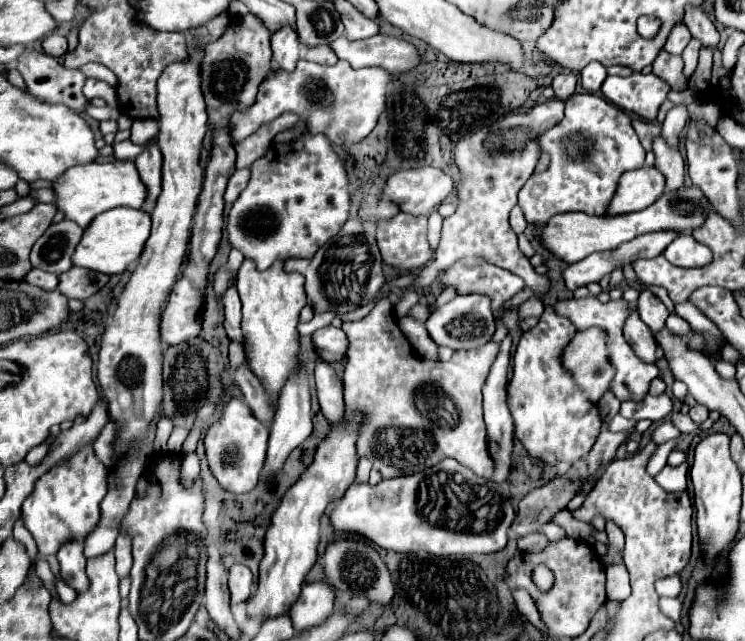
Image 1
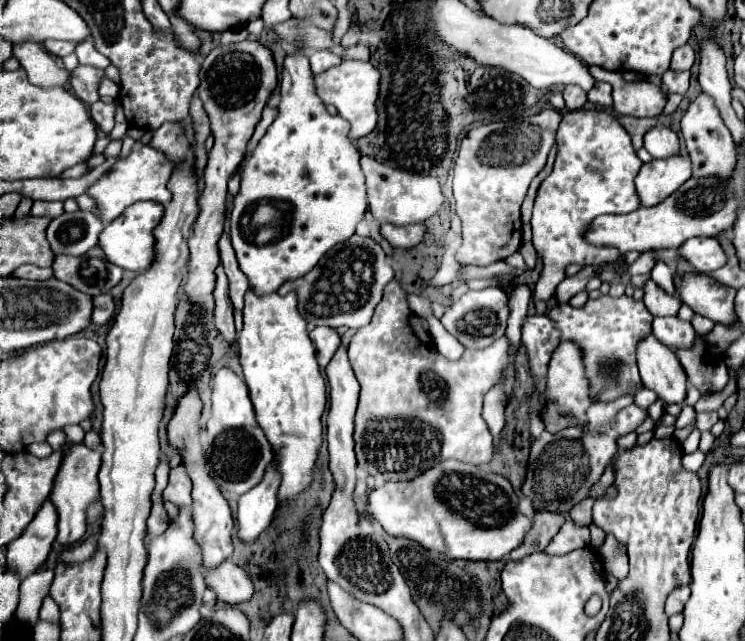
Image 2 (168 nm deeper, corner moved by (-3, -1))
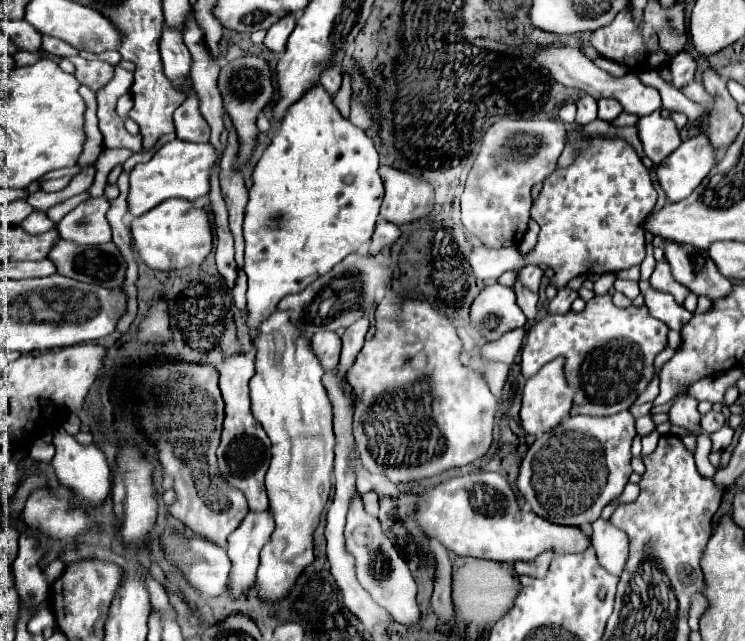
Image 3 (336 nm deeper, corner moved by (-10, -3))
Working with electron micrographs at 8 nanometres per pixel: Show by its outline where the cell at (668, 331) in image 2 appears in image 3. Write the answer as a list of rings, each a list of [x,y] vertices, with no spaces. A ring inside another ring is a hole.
[[[639,282],[639,286],[641,286],[641,292],[645,296],[645,306],[649,308],[651,316],[665,322],[671,330],[679,332],[683,328],[683,324],[687,324],[693,318],[691,312],[687,312],[683,306],[675,304],[673,296],[667,296],[663,292],[655,292],[649,286],[649,282]]]

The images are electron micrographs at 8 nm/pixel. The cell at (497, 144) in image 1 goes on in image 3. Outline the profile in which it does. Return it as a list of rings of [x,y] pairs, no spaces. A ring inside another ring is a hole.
[[[505,116],[505,118],[499,118],[499,120],[495,120],[493,124],[489,124],[489,128],[485,130],[483,140],[481,140],[481,152],[479,152],[479,156],[477,156],[477,160],[475,160],[475,164],[473,164],[473,168],[471,168],[471,172],[469,172],[469,176],[467,176],[465,190],[463,190],[463,194],[461,194],[461,222],[463,222],[463,226],[467,228],[469,234],[477,236],[477,238],[483,242],[485,248],[505,248],[505,246],[519,246],[519,244],[521,244],[521,240],[523,240],[523,236],[525,236],[525,232],[527,232],[527,222],[529,222],[531,188],[533,188],[537,182],[543,182],[543,180],[555,170],[557,158],[561,156],[561,152],[563,152],[563,148],[565,148],[565,132],[567,132],[567,130],[565,130],[563,122],[559,122],[559,120],[523,120],[523,122],[517,122],[517,126],[515,126],[513,122],[509,122],[509,116]]]

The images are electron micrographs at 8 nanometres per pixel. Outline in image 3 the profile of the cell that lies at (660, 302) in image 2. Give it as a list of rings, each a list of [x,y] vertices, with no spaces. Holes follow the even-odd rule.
[[[657,262],[655,272],[653,272],[651,278],[649,278],[649,284],[651,284],[655,290],[659,290],[659,292],[671,294],[677,304],[683,304],[683,300],[685,300],[687,294],[689,294],[687,288],[683,288],[683,286],[673,278],[673,274],[671,274],[667,262]]]

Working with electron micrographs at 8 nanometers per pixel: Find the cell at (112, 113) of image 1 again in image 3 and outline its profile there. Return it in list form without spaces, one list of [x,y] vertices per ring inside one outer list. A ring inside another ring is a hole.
[[[75,56],[71,58],[71,62],[75,64],[75,78],[91,88],[93,92],[99,92],[103,86],[107,86],[113,78],[113,66],[107,64],[107,62],[101,62],[101,60],[83,60],[81,56]]]

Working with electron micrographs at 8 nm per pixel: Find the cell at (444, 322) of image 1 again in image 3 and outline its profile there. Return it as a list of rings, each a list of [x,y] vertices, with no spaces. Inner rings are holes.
[[[501,284],[483,288],[469,310],[469,324],[485,342],[499,340],[505,332],[525,326],[525,322],[527,320],[515,302],[515,292]]]

